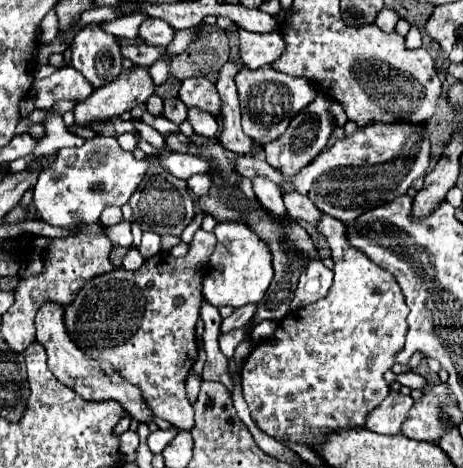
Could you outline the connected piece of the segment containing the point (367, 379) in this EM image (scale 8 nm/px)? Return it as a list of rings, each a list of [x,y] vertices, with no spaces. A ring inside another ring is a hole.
[[[322,214],[318,232],[328,238],[334,260],[334,284],[326,298],[305,306],[292,314],[286,322],[280,322],[272,338],[258,342],[250,352],[242,368],[242,390],[248,402],[254,424],[278,442],[296,442],[308,446],[320,446],[328,434],[344,428],[364,428],[364,420],[376,404],[388,396],[388,384],[384,372],[394,364],[394,354],[404,348],[406,338],[406,316],[408,306],[404,304],[404,294],[396,284],[396,278],[372,260],[364,256],[358,248],[352,248],[344,240],[344,222]],[[286,328],[300,328],[298,334]]]

